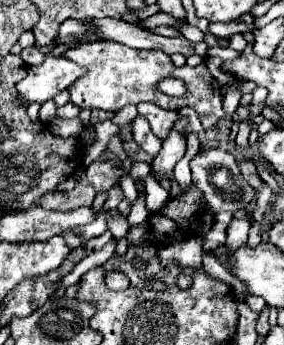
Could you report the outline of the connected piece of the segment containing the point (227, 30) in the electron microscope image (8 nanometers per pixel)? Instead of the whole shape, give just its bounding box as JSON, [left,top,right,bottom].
[208,22,256,36]

